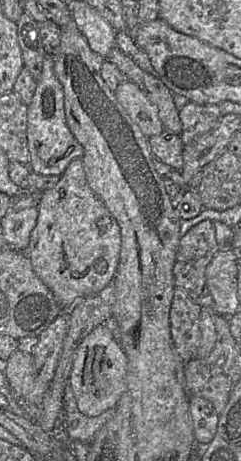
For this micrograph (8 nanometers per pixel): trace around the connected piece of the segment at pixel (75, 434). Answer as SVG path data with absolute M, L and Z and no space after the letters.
M69 385L66 386L64 393L63 413L70 440L90 444L96 432L111 419L115 409L109 409L99 416L88 417L79 411L75 395Z

